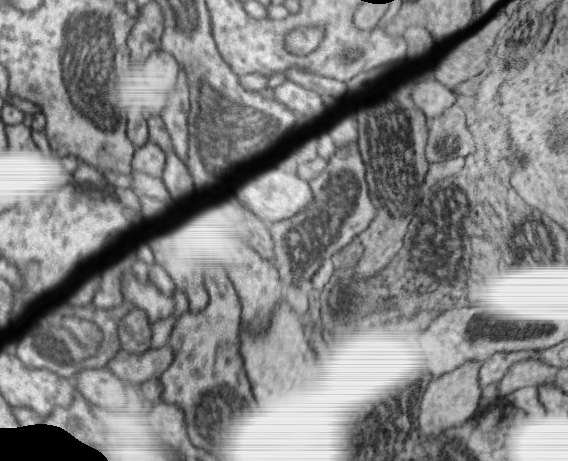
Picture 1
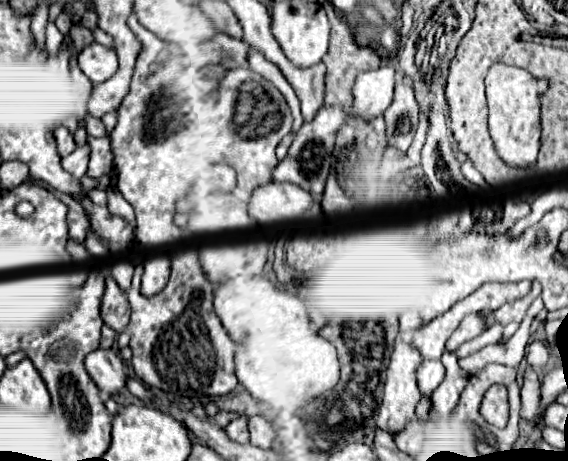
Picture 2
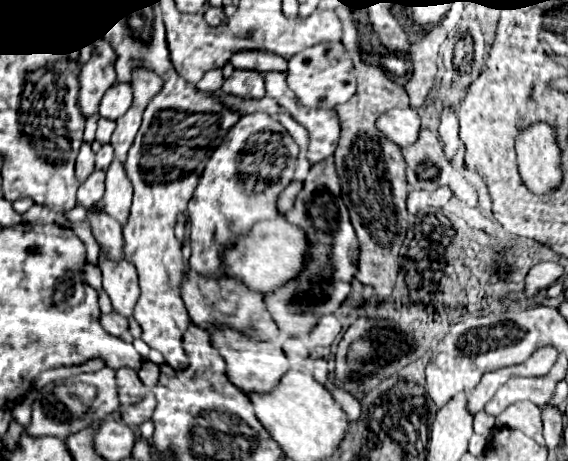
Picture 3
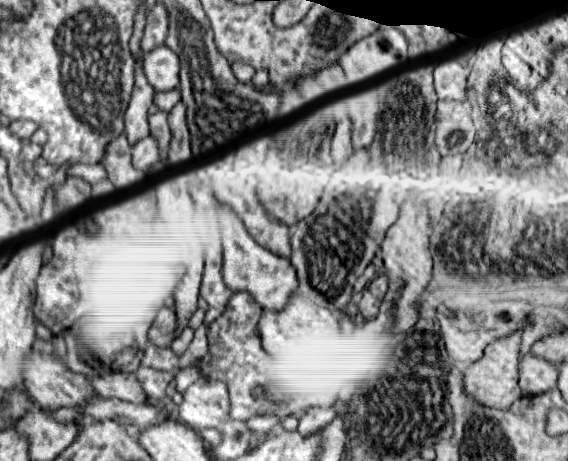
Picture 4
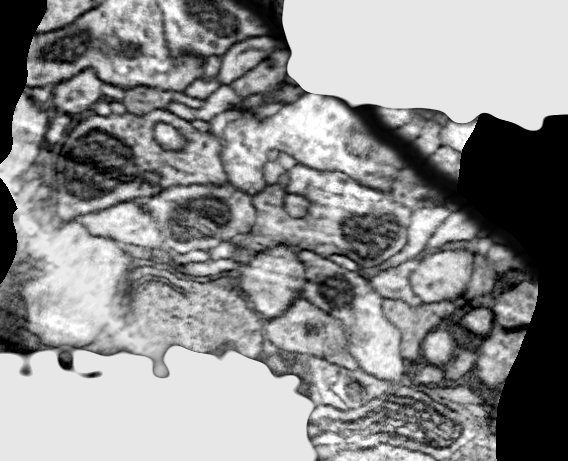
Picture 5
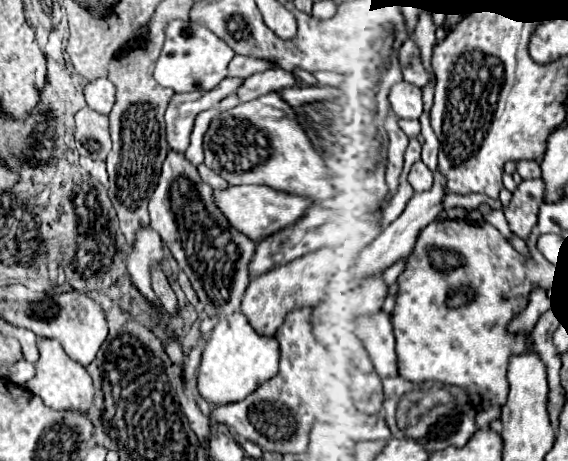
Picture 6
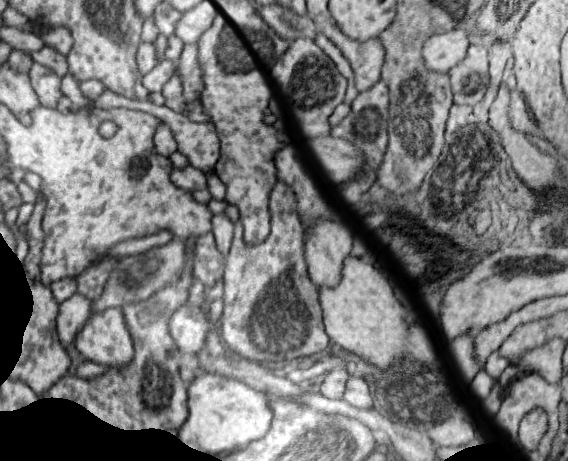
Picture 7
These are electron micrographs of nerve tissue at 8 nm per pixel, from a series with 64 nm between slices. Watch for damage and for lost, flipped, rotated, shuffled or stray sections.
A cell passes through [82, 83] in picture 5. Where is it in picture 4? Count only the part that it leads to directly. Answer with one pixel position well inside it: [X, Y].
[120, 385]

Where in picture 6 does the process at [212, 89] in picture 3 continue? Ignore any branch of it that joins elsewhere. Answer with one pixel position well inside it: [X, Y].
[331, 79]

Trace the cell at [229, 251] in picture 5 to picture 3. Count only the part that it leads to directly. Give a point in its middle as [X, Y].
[325, 335]

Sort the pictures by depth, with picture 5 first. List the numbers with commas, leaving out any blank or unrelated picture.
5, 2, 7, 3, 1, 6, 4

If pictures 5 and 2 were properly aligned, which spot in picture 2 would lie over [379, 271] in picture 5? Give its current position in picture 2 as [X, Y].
[300, 104]

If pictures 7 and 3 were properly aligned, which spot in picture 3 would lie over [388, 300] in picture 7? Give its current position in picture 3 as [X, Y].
[345, 419]

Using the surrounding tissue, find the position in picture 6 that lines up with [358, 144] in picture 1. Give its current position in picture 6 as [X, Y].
[167, 144]

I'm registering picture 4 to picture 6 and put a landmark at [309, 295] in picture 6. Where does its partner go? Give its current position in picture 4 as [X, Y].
[237, 274]

